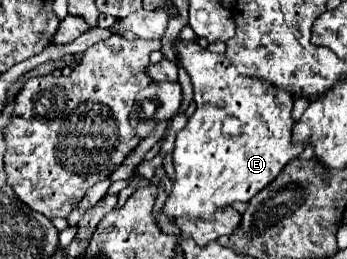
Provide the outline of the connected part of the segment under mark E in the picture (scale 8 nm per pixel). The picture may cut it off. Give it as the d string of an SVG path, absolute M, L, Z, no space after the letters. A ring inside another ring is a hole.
M172 41L172 51L176 55L176 61L188 71L192 85L194 85L194 101L196 111L188 119L188 125L178 131L176 143L174 143L174 169L176 177L172 181L172 189L166 197L166 203L162 207L162 213L174 221L182 215L192 219L212 219L212 215L218 209L230 207L236 201L248 203L256 193L260 193L266 185L274 181L274 177L284 169L284 165L292 159L296 159L306 145L292 143L292 103L288 91L282 91L278 87L272 87L270 83L242 77L232 63L224 55L212 53L208 49L202 49L196 41ZM236 117L240 121L240 133L224 133L224 119Z

